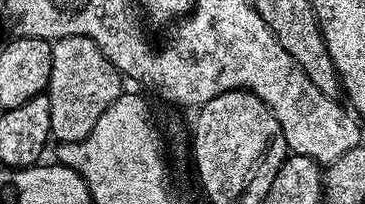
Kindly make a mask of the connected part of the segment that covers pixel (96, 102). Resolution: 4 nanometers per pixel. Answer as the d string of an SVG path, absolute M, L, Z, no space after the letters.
M68 36L52 41L51 50L51 78L47 95L51 102L51 136L54 141L66 140L69 146L77 143L78 140L86 140L95 126L95 122L100 118L101 112L107 110L116 102L117 97L123 91L122 77L110 60L105 57L95 46L95 42L86 36Z

